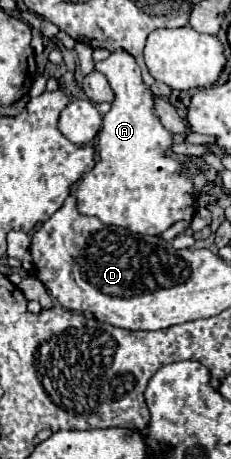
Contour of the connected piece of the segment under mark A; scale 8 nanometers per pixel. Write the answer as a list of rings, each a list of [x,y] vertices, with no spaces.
[[[114,51],[106,61],[94,63],[94,69],[106,75],[114,91],[114,101],[112,109],[104,115],[102,121],[102,129],[98,135],[98,161],[94,169],[86,171],[70,187],[70,195],[74,195],[76,199],[78,213],[98,217],[106,225],[126,227],[134,233],[144,235],[160,235],[178,221],[190,221],[196,211],[198,191],[194,189],[194,181],[188,175],[188,167],[180,163],[176,157],[166,155],[166,149],[170,149],[174,143],[172,133],[154,115],[154,93],[142,81],[142,71],[138,63],[130,53]]]

